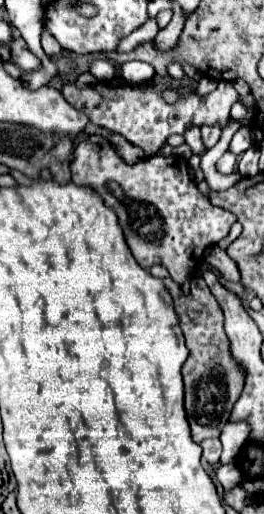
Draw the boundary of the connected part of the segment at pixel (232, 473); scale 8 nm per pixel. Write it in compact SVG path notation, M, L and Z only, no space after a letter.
M236 464L222 465L216 473L223 488L228 491L240 482L241 473Z

